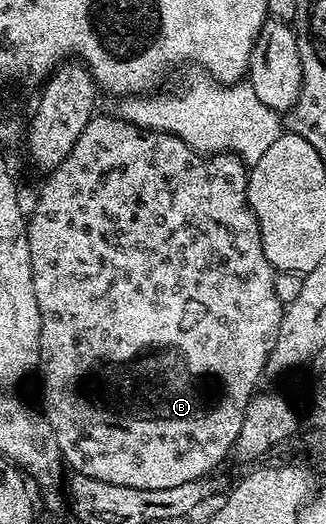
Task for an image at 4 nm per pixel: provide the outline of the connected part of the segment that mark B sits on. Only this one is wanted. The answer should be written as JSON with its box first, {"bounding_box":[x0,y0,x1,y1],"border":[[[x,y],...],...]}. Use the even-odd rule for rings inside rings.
{"bounding_box":[26,116,276,489],"border":[[[95,116],[95,117],[93,117],[93,118],[91,118],[91,119],[90,119],[90,123],[89,123],[89,124],[88,124],[88,125],[87,125],[87,126],[86,126],[86,127],[85,127],[85,128],[84,128],[84,132],[80,132],[80,136],[79,136],[79,137],[78,137],[78,139],[77,139],[77,140],[76,140],[76,144],[75,144],[75,145],[74,145],[74,147],[73,147],[73,148],[72,148],[72,149],[71,149],[71,150],[70,150],[70,151],[69,151],[69,152],[68,152],[68,156],[67,156],[67,157],[66,157],[66,158],[65,158],[65,160],[63,160],[63,162],[61,162],[61,164],[59,164],[59,166],[56,166],[56,167],[54,167],[54,169],[53,169],[53,170],[51,170],[51,171],[49,171],[49,173],[47,173],[47,174],[46,174],[46,175],[45,175],[45,178],[46,178],[46,183],[44,183],[44,184],[43,184],[43,186],[42,186],[42,191],[40,191],[40,192],[39,192],[39,194],[38,194],[38,199],[36,199],[36,200],[35,200],[35,202],[34,202],[34,211],[32,211],[32,212],[31,212],[31,211],[29,211],[29,214],[28,214],[28,221],[27,221],[27,223],[26,223],[26,240],[27,240],[27,242],[28,242],[28,252],[29,252],[29,253],[30,253],[30,268],[31,268],[31,270],[32,270],[32,280],[33,280],[33,281],[34,281],[34,291],[35,291],[35,292],[36,292],[36,304],[37,304],[37,305],[38,305],[38,307],[39,307],[39,308],[40,308],[40,340],[39,340],[39,341],[38,341],[38,366],[39,366],[39,367],[40,367],[40,371],[41,371],[41,370],[42,370],[42,406],[41,406],[41,405],[40,405],[40,413],[41,413],[41,415],[42,415],[42,417],[43,417],[43,418],[45,418],[45,419],[46,419],[46,422],[47,422],[47,424],[48,424],[48,425],[50,425],[50,427],[51,427],[51,428],[52,428],[52,432],[53,432],[53,433],[54,433],[54,435],[55,435],[55,436],[56,436],[56,444],[57,444],[57,445],[58,445],[58,450],[59,450],[59,451],[60,451],[60,453],[61,453],[61,454],[62,454],[62,457],[63,457],[63,459],[64,459],[64,462],[65,462],[65,465],[66,465],[66,466],[67,466],[67,467],[69,467],[69,469],[70,469],[70,470],[71,470],[71,471],[74,471],[74,472],[77,472],[77,473],[80,473],[80,474],[88,474],[88,475],[93,475],[93,476],[94,476],[94,478],[95,478],[95,479],[96,479],[96,480],[102,480],[102,481],[108,481],[108,482],[109,482],[109,484],[118,484],[118,485],[127,485],[127,486],[129,486],[129,488],[144,488],[144,489],[162,489],[162,488],[173,488],[173,487],[175,487],[175,486],[177,486],[177,485],[178,485],[178,484],[183,484],[183,483],[187,483],[187,482],[188,482],[188,480],[196,480],[196,478],[197,478],[197,477],[204,477],[204,476],[206,476],[206,475],[213,475],[213,474],[214,474],[214,473],[215,473],[215,471],[217,471],[217,470],[218,470],[218,469],[216,469],[216,468],[217,468],[217,466],[218,466],[218,465],[220,465],[220,464],[221,464],[221,462],[222,462],[222,461],[224,461],[224,460],[225,460],[225,458],[226,458],[226,457],[228,457],[228,456],[229,456],[229,457],[231,457],[231,454],[232,454],[232,451],[233,451],[233,449],[234,449],[234,446],[235,446],[235,444],[237,444],[237,443],[238,443],[238,437],[239,437],[239,436],[240,436],[240,428],[241,428],[241,427],[242,427],[242,411],[243,411],[243,410],[242,410],[242,409],[240,409],[240,404],[228,404],[228,406],[224,406],[224,408],[218,408],[218,412],[216,412],[216,406],[214,406],[214,404],[204,404],[204,398],[202,398],[202,396],[204,396],[204,394],[202,394],[202,386],[206,386],[206,384],[204,384],[204,376],[206,376],[206,372],[212,372],[212,374],[216,374],[216,372],[222,372],[222,370],[226,370],[226,368],[228,368],[228,366],[236,366],[236,370],[242,370],[242,378],[244,378],[244,386],[247,386],[247,387],[248,387],[248,388],[249,388],[249,389],[251,389],[251,390],[252,390],[252,389],[253,389],[253,388],[254,388],[254,387],[255,387],[255,384],[256,384],[256,383],[257,383],[257,382],[258,382],[258,381],[259,381],[259,379],[261,379],[261,378],[262,378],[262,377],[263,377],[263,374],[264,374],[264,371],[263,371],[263,370],[256,370],[256,350],[254,350],[254,334],[252,334],[252,332],[254,332],[254,330],[256,330],[256,278],[268,278],[268,272],[276,272],[276,271],[275,271],[275,269],[274,269],[274,265],[273,265],[273,264],[271,264],[271,263],[270,263],[270,261],[269,261],[269,260],[268,260],[268,256],[264,256],[264,244],[263,244],[263,243],[262,243],[262,241],[261,241],[261,240],[260,240],[260,228],[259,228],[259,227],[258,227],[258,221],[257,221],[257,220],[256,220],[256,216],[255,216],[255,215],[254,215],[254,213],[253,213],[253,212],[252,212],[252,208],[251,208],[251,207],[250,207],[250,205],[249,205],[249,204],[248,204],[248,196],[247,196],[247,195],[246,195],[246,179],[247,179],[247,177],[248,177],[248,166],[247,166],[247,163],[245,163],[245,162],[243,162],[243,161],[242,161],[242,159],[241,159],[241,158],[239,158],[239,157],[238,157],[238,155],[237,155],[237,154],[232,154],[232,153],[229,153],[229,152],[210,152],[210,153],[207,153],[207,154],[205,154],[205,153],[202,153],[202,152],[199,152],[199,151],[197,151],[197,150],[195,150],[195,149],[194,149],[194,147],[192,147],[192,146],[189,146],[189,145],[188,145],[188,144],[187,144],[187,142],[186,142],[186,141],[185,141],[185,140],[183,140],[183,139],[182,139],[182,138],[178,138],[178,137],[177,137],[177,136],[175,136],[175,134],[168,134],[168,133],[165,133],[165,132],[163,132],[163,131],[160,131],[160,130],[147,130],[147,129],[145,129],[145,128],[143,128],[143,127],[141,127],[141,126],[135,126],[135,125],[134,125],[134,123],[133,123],[133,122],[128,122],[128,121],[126,121],[126,119],[125,119],[125,118],[123,118],[123,117],[121,117],[121,116],[115,116],[115,118],[101,118],[101,116]]]}

